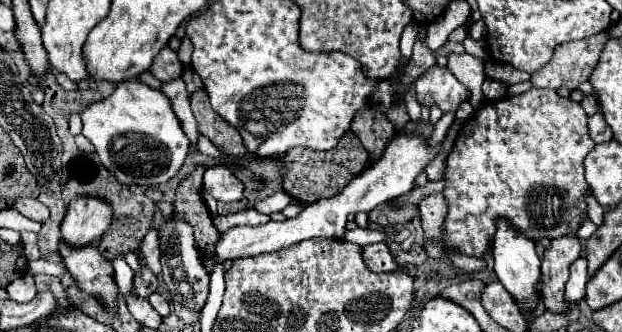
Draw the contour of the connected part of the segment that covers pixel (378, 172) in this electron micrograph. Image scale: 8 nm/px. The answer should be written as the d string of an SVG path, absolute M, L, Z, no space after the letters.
M454 121L448 135L442 139L442 143L438 143L436 147L428 147L428 141L422 139L416 133L400 133L398 137L394 137L390 141L390 145L386 147L384 155L370 167L366 169L366 173L354 177L354 181L350 181L350 185L346 185L346 189L342 189L342 193L338 197L330 197L330 201L316 201L314 205L306 205L304 211L294 217L294 219L286 219L282 223L270 221L266 225L256 225L256 227L248 227L248 225L240 225L240 227L232 227L228 231L224 231L220 235L220 239L216 241L216 245L212 247L210 255L204 257L204 269L208 271L208 275L214 271L214 267L218 263L224 263L226 259L238 259L238 257L252 257L252 255L260 255L260 253L272 253L276 249L294 245L302 239L314 239L314 237L336 237L342 239L344 231L346 231L346 217L350 213L358 213L358 211L372 211L376 205L392 201L404 193L408 193L414 185L414 179L426 169L426 165L438 155L438 153L450 153L454 147L454 141L458 137L462 129L462 121Z

